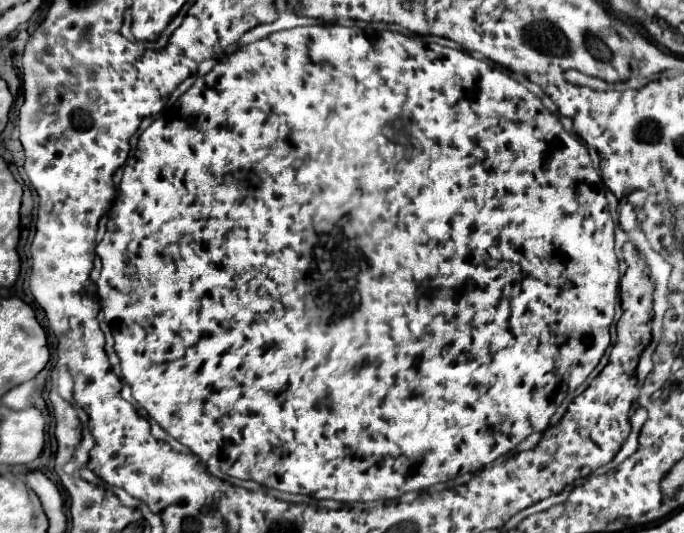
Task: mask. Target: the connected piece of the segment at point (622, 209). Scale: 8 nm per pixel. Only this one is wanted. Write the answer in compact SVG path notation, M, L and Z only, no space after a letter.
M629 202L618 206L619 226L622 229L632 230L637 226L637 213Z

